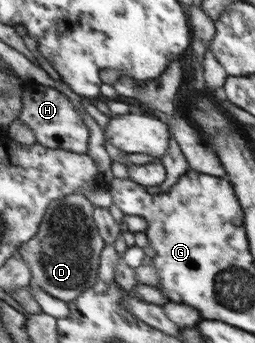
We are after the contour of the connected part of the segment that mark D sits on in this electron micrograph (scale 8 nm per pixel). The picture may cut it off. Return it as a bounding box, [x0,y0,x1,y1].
[20,193,107,301]

